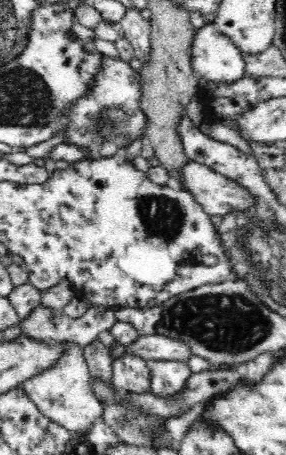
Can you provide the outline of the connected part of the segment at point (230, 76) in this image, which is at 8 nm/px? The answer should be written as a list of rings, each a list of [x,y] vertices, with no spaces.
[[[211,21],[191,42],[192,66],[198,77],[227,83],[247,75],[244,52],[230,37],[218,32]]]

